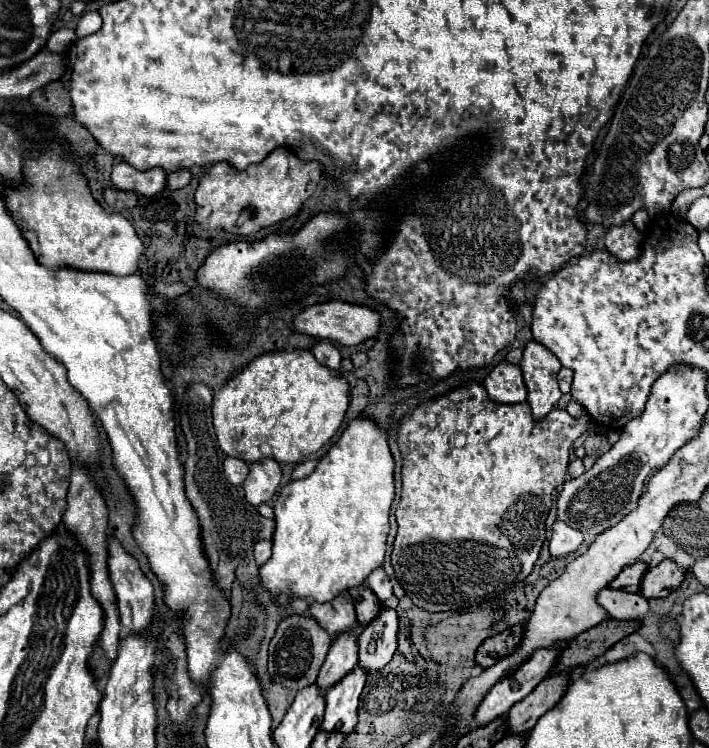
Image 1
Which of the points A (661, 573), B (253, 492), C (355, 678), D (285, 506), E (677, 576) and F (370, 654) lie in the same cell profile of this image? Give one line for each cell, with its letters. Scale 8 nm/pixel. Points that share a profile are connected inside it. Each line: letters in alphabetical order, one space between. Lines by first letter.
A E
B
C
D
F

